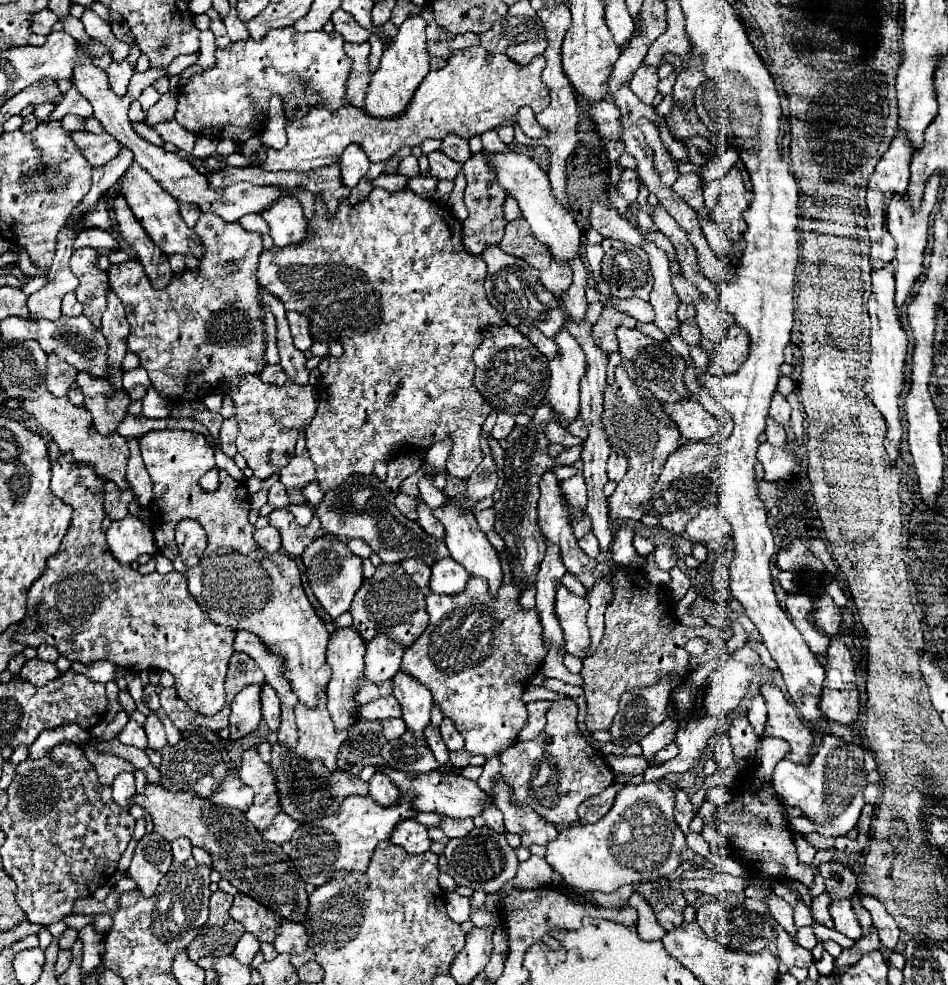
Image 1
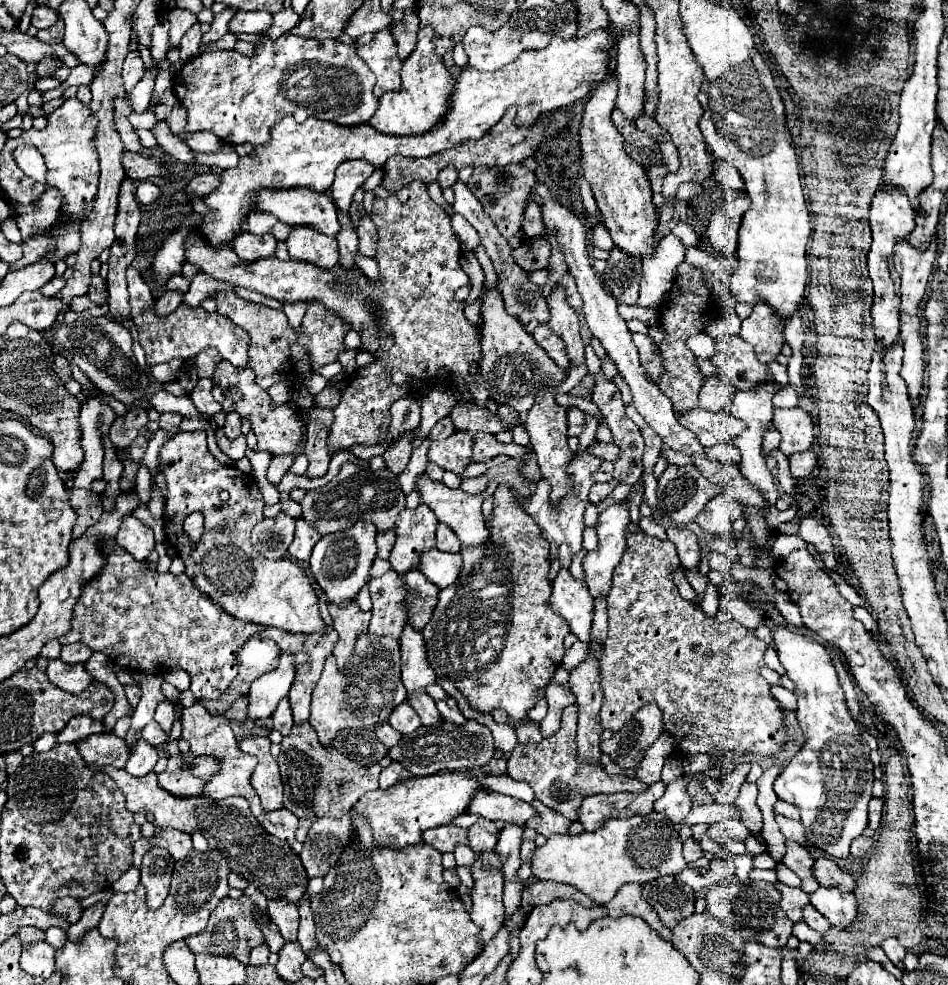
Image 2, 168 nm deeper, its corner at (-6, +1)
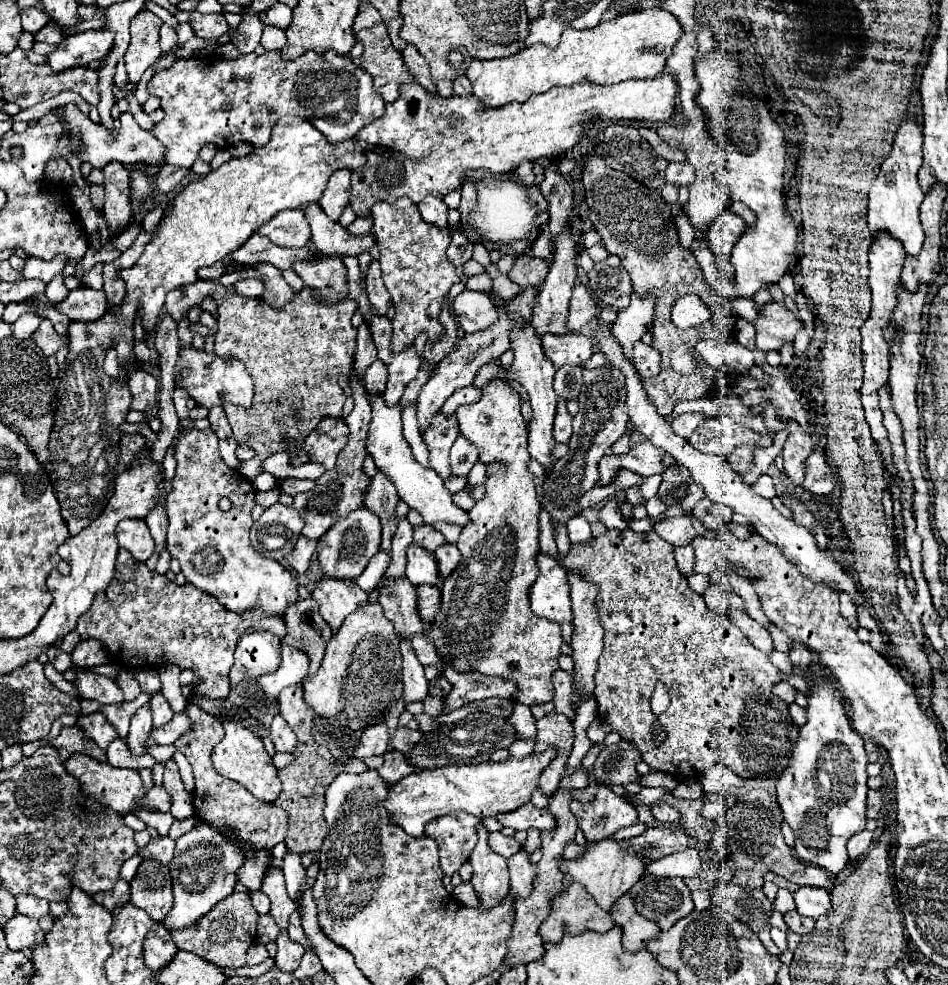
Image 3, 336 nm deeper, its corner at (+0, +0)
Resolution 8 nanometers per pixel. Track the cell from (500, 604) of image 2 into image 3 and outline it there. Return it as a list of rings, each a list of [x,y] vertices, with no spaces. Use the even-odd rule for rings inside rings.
[[[489,379],[481,387],[481,399],[471,405],[457,409],[459,429],[465,439],[477,447],[479,461],[487,467],[495,461],[503,463],[503,469],[487,475],[485,497],[473,505],[469,511],[469,525],[463,527],[459,537],[461,561],[451,577],[443,583],[441,611],[431,623],[433,629],[429,639],[435,643],[439,657],[451,655],[451,665],[457,671],[479,671],[483,675],[499,675],[519,685],[517,703],[537,705],[547,701],[545,695],[553,699],[551,675],[559,667],[557,657],[561,653],[561,627],[547,619],[537,617],[529,607],[529,587],[539,575],[535,555],[539,551],[539,509],[533,473],[529,471],[529,451],[527,451],[527,427],[521,415],[521,395],[509,387],[503,379]]]

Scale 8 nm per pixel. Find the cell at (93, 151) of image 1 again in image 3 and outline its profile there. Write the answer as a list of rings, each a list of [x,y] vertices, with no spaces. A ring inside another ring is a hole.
[[[163,165],[159,167],[155,173],[155,187],[163,193],[169,193],[175,189],[175,185],[179,185],[183,181],[183,177],[189,175],[189,169],[181,169],[181,167],[173,167],[173,165]]]

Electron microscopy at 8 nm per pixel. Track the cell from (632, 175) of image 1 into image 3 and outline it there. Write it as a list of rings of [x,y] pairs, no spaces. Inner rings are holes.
[[[687,161],[685,163],[669,163],[665,177],[667,177],[667,183],[691,185],[695,181],[695,169]]]

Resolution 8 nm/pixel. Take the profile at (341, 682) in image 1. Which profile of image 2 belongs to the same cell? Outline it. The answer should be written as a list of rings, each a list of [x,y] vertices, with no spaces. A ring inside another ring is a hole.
[[[351,602],[349,606],[343,606],[343,608],[329,604],[329,612],[331,612],[331,618],[333,618],[333,628],[339,634],[333,656],[337,658],[337,662],[347,662],[353,656],[355,642],[357,642],[359,634],[367,632],[371,614],[361,612],[355,602]]]

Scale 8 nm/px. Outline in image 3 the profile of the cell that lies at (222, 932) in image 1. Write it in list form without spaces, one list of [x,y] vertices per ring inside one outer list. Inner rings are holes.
[[[233,893],[229,895],[229,899],[223,899],[221,903],[217,903],[217,907],[213,907],[213,911],[205,915],[205,919],[199,919],[197,923],[193,923],[193,927],[171,931],[171,937],[181,951],[195,953],[201,959],[221,969],[227,969],[227,967],[239,969],[239,967],[245,967],[247,949],[257,941],[257,931],[255,931],[257,917],[259,915],[251,905],[249,893]]]

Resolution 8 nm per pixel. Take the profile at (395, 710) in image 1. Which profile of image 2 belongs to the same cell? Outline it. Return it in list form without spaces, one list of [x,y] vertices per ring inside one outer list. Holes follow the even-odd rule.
[[[407,702],[399,704],[399,706],[389,714],[387,722],[389,722],[395,730],[399,730],[401,734],[411,734],[411,732],[415,732],[415,730],[421,726],[421,722],[419,722],[419,716],[415,714],[415,710],[411,710],[411,706],[405,706],[405,704],[407,704]]]

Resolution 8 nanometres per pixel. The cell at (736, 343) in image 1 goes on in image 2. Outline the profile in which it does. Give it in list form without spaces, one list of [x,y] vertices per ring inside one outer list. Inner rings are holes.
[[[755,304],[751,316],[743,320],[739,334],[745,342],[753,346],[759,362],[769,364],[777,358],[785,342],[781,330],[781,320],[771,312],[771,308],[765,304]]]

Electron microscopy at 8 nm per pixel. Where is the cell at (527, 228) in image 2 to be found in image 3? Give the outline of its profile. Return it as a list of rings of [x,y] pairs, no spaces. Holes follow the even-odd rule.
[[[547,227],[541,231],[539,239],[533,243],[533,251],[531,253],[537,255],[537,257],[543,257],[545,261],[551,259],[551,255],[553,255],[553,243],[551,243],[551,233],[547,231]]]

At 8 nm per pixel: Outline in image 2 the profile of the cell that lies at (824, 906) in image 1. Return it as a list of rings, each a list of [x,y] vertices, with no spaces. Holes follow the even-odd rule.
[[[811,904],[803,908],[803,920],[817,932],[827,932],[831,928],[831,922],[827,922],[827,918],[823,918],[823,914],[819,914]]]

